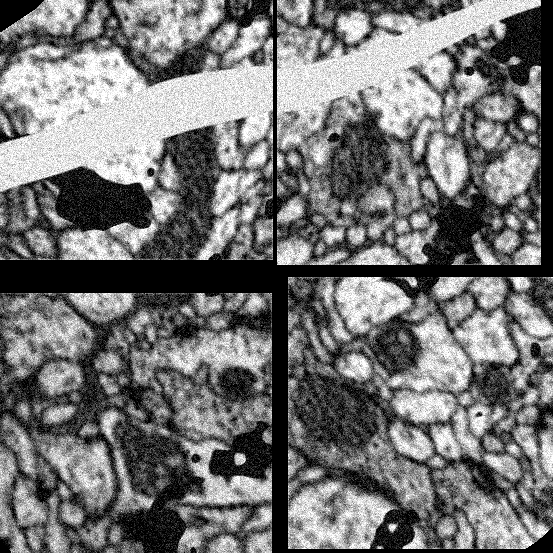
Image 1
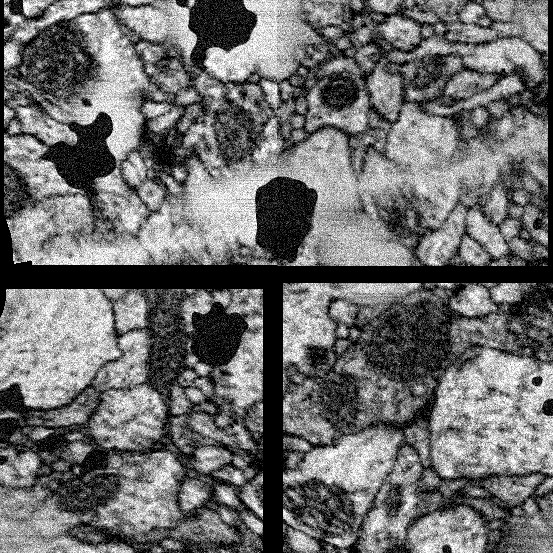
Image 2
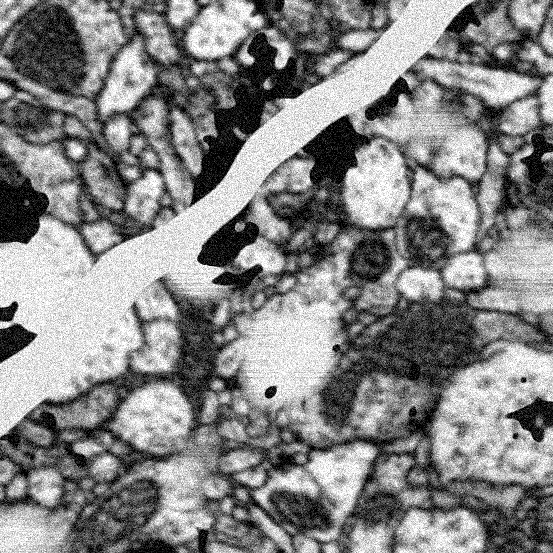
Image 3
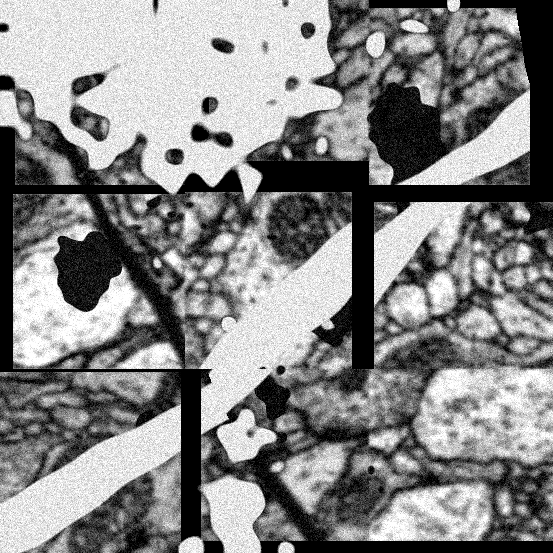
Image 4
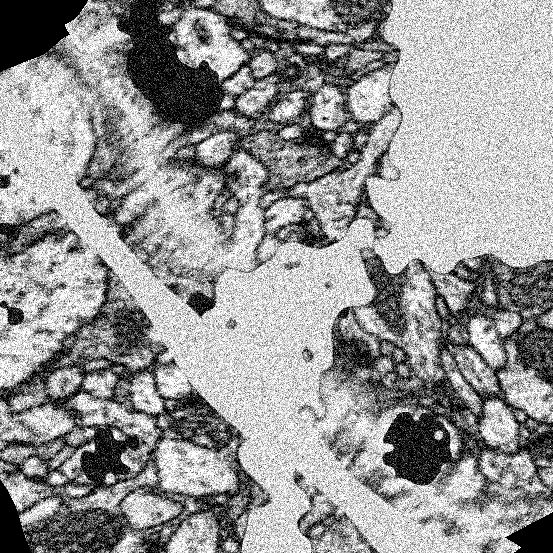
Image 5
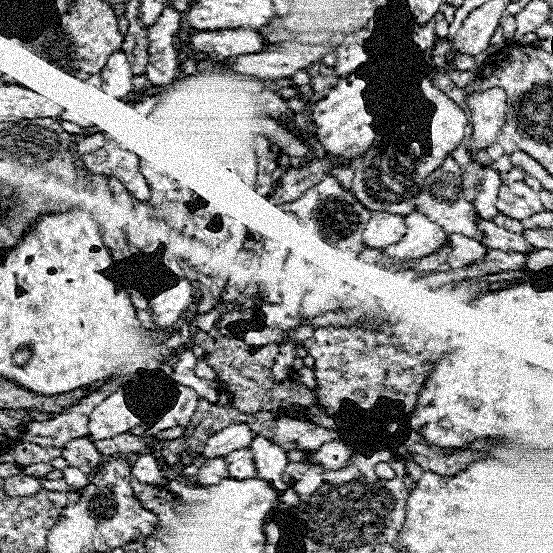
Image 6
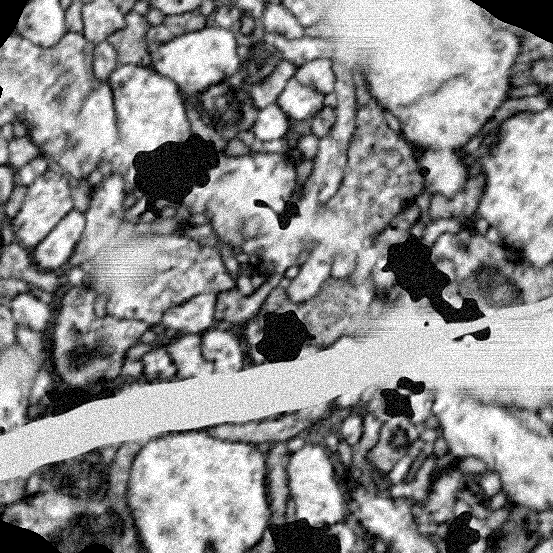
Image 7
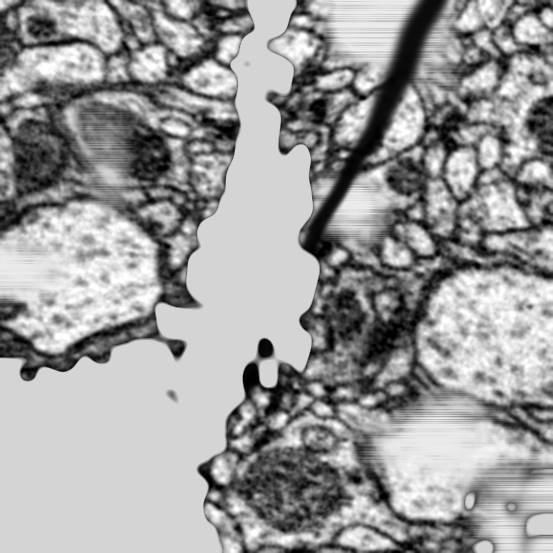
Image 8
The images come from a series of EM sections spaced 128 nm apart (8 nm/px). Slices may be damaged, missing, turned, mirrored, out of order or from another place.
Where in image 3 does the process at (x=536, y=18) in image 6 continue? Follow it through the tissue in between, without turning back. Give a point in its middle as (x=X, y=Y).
(x=523, y=116)

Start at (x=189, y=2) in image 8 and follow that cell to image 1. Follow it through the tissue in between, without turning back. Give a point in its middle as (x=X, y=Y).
(x=251, y=38)

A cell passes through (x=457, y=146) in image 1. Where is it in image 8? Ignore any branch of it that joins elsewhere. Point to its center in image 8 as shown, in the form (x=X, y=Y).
(x=211, y=80)

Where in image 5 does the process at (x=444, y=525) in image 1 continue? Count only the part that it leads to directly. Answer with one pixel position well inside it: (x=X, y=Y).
(x=64, y=382)

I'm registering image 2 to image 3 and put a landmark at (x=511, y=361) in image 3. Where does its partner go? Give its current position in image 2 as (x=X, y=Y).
(x=485, y=362)

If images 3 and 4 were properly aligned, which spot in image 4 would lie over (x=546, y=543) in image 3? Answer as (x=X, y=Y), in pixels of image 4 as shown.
(x=547, y=527)

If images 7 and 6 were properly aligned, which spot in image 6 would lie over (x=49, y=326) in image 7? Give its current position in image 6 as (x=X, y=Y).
(x=117, y=80)

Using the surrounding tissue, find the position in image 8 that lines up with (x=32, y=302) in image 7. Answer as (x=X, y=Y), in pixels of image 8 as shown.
(x=154, y=79)

